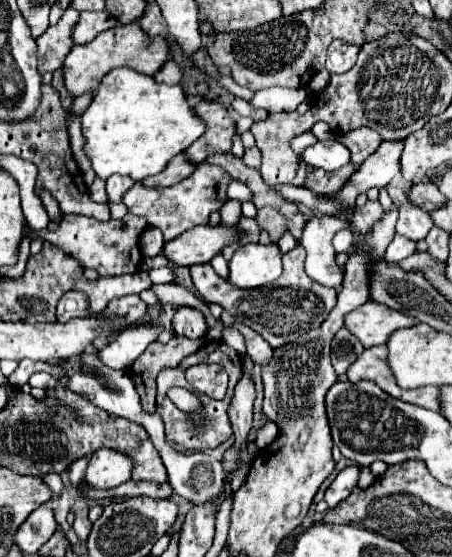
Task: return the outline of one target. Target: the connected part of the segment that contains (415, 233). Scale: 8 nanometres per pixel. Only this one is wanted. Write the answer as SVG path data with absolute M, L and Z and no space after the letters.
M388 185L386 187L389 196L394 205L398 205L400 209L400 215L398 215L398 225L396 225L396 233L398 235L404 235L412 241L420 241L428 235L428 231L434 227L432 219L428 217L426 211L418 209L406 195L400 187L392 187Z

